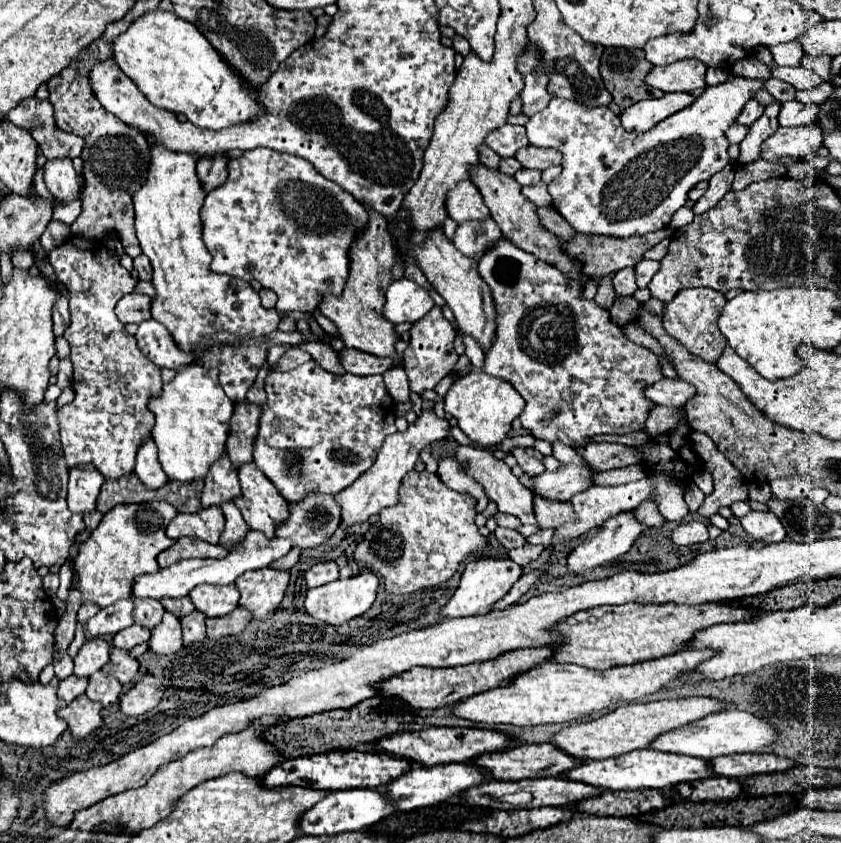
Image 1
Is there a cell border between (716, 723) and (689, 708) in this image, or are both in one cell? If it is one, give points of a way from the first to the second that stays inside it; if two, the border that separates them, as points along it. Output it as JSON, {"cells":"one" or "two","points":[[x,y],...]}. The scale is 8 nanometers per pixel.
{"cells":"two","points":[[650,746],[658,736],[666,734],[666,732],[682,729],[682,726],[697,722],[699,719],[710,716],[710,714],[717,714],[736,708]]}

